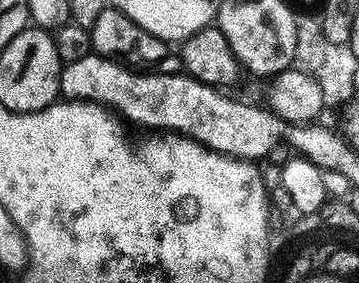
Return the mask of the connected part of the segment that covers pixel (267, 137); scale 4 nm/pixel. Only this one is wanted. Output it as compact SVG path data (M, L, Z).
M91 52L84 59L67 61L63 64L60 75L60 94L72 101L91 101L113 111L119 118L131 121L134 125L143 125L148 131L169 131L174 135L190 137L206 145L212 151L222 153L226 157L237 157L239 161L257 162L258 157L266 157L282 139L287 136L287 122L282 121L268 107L262 109L258 105L249 105L246 101L237 101L229 97L229 92L213 85L200 83L195 77L180 73L148 73L135 71L125 65L109 61L107 57L99 57Z

